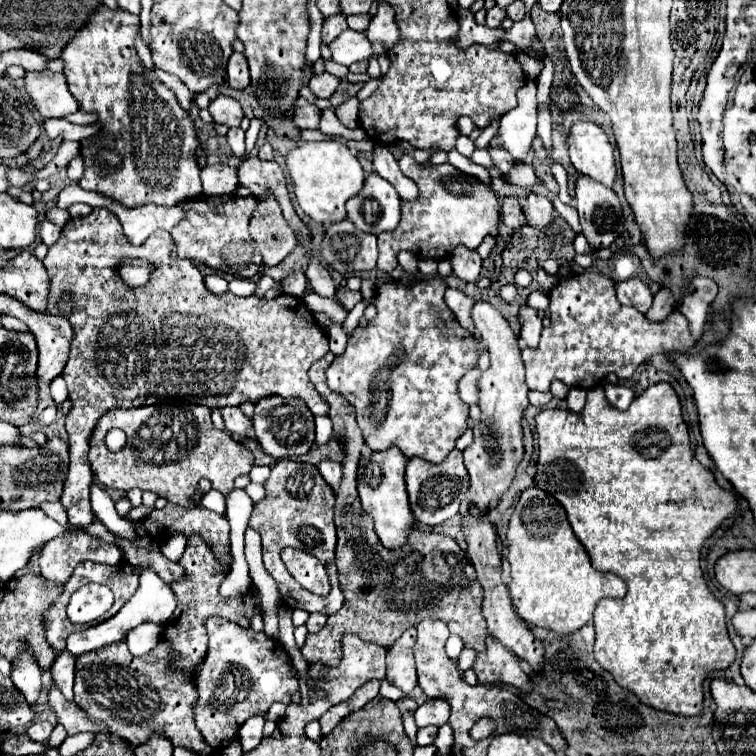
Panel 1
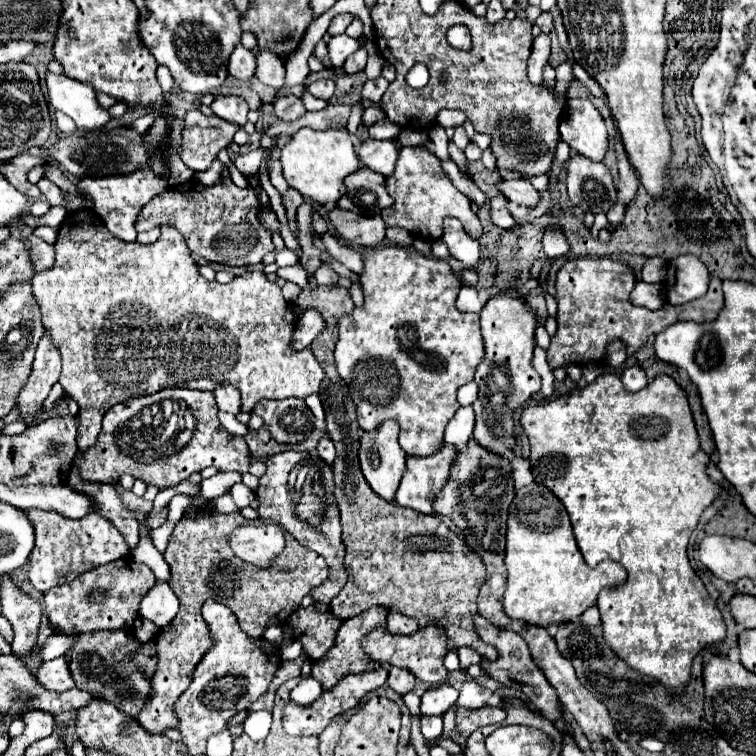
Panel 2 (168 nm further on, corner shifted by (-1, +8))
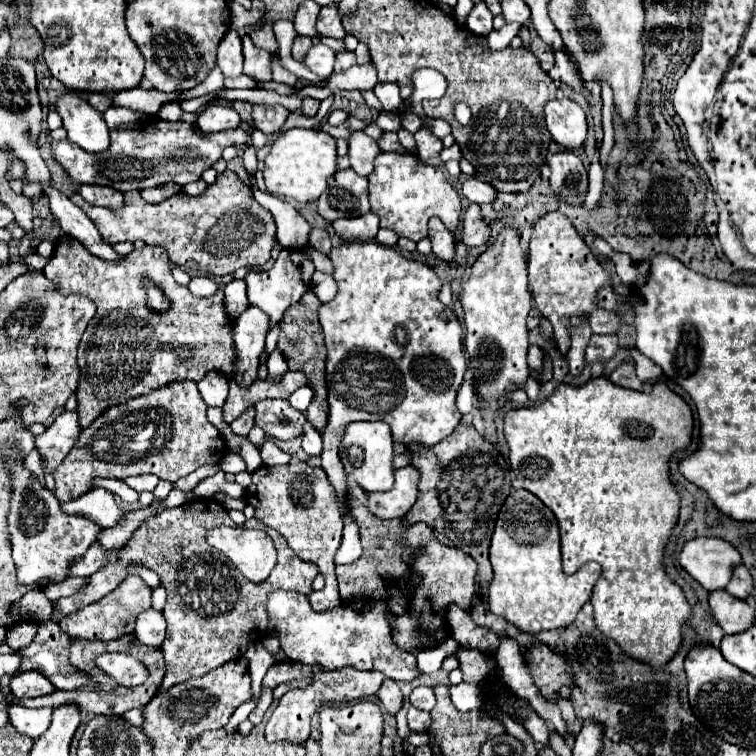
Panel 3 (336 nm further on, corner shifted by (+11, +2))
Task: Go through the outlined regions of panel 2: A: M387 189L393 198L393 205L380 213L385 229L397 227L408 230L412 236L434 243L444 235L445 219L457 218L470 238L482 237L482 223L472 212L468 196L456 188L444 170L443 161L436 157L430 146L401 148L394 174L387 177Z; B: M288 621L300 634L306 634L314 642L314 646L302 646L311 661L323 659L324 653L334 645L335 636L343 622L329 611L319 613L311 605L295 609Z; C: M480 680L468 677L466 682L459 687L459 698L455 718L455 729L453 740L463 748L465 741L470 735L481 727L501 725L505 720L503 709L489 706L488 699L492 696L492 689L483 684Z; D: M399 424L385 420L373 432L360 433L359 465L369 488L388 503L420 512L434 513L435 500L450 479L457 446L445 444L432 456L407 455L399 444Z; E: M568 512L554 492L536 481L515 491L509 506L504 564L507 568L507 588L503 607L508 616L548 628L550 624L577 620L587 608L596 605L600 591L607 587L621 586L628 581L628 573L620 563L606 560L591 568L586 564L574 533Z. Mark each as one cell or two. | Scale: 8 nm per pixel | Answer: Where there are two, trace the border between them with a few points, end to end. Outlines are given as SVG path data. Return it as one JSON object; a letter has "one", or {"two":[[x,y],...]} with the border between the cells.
{"A":"one","B":"one","C":{"two":[[487,705],[478,708],[460,707]]},"D":{"two":[[407,455],[404,471],[395,491],[395,502]]},"E":"one"}

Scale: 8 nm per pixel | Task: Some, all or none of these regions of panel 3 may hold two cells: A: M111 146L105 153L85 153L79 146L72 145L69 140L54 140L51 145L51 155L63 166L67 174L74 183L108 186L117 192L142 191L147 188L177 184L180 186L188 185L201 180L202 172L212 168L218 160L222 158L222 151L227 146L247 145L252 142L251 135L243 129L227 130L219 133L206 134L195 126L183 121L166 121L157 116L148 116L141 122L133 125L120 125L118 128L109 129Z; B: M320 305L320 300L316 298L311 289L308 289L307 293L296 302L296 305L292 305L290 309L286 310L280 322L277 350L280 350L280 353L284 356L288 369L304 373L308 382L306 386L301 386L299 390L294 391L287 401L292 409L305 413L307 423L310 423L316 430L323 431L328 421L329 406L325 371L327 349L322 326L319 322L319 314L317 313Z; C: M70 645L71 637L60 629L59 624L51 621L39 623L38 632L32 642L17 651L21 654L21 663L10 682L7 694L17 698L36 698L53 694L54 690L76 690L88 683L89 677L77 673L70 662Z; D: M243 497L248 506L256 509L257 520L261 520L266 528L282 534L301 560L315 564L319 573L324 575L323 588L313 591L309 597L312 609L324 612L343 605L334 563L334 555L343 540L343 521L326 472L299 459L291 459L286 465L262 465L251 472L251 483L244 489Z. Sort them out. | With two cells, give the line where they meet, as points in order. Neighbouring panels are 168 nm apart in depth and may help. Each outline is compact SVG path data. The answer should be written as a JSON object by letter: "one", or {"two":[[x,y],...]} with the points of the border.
{"A":"one","B":{"two":[[307,385],[315,392],[315,396],[307,405],[305,412]]},"C":{"two":[[15,674],[24,670],[36,669],[56,689]]},"D":"one"}

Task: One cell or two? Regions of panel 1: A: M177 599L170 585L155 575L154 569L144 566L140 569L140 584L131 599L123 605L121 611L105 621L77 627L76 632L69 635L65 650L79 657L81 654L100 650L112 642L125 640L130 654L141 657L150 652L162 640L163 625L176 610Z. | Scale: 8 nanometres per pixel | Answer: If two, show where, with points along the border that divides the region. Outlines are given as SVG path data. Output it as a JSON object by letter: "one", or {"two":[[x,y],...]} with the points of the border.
{"A":{"two":[[162,625],[156,622],[140,623],[125,636],[125,639]]}}

